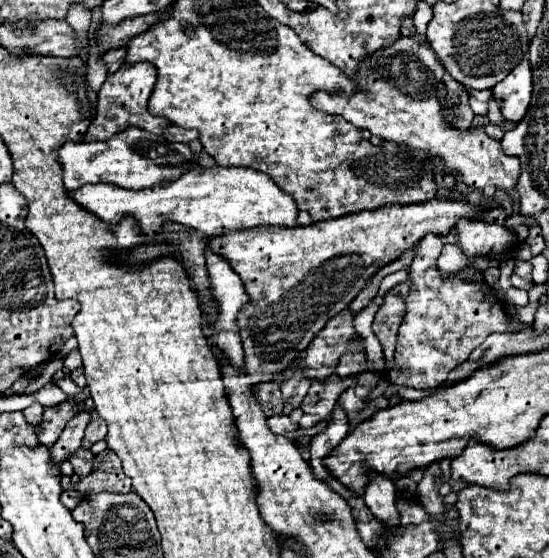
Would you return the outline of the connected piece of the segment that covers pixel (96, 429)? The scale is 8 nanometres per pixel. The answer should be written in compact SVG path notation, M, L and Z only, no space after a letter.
M94 417L94 419L88 423L88 427L86 427L86 435L84 435L82 445L84 445L86 449L90 449L90 445L94 445L96 441L100 441L100 439L104 439L104 437L106 437L106 423L104 423L104 419Z

